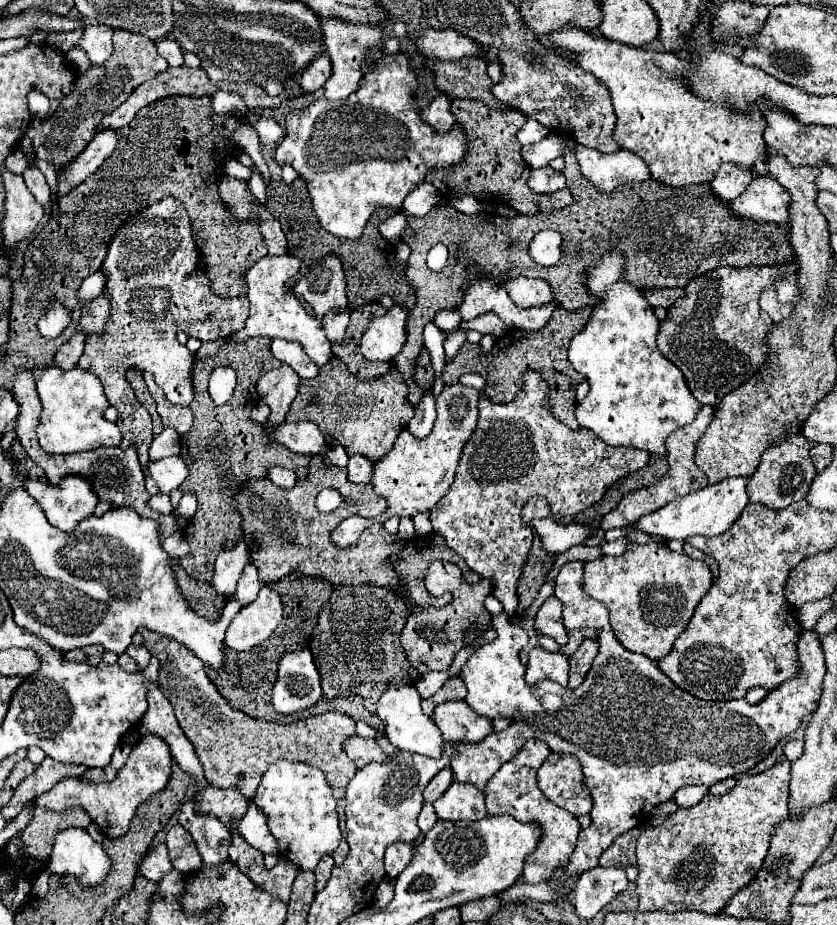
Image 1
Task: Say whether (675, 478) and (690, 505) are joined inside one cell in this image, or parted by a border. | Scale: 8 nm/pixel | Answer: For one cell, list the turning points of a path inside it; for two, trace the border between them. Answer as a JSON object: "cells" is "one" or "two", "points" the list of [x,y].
{"cells":"two","points":[[613,529],[634,524],[640,517],[658,511],[658,509],[670,504],[674,499],[685,497],[694,491],[699,491],[709,484]]}

